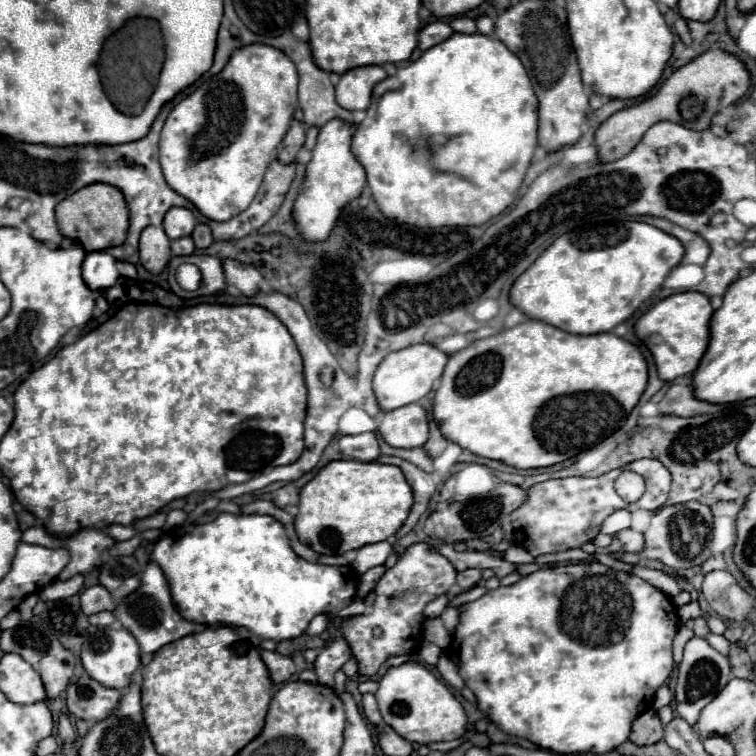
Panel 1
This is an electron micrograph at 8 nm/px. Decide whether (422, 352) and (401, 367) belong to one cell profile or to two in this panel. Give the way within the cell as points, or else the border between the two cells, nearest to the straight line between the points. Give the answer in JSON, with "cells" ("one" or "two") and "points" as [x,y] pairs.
{"cells":"one","points":[[411,359]]}

